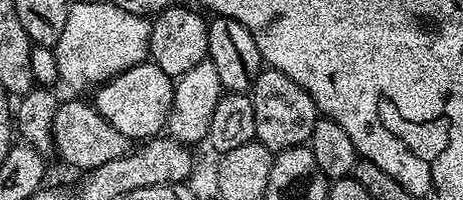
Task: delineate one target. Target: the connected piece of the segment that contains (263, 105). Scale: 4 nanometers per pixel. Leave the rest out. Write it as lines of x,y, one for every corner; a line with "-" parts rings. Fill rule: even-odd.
272,68
262,69
253,85
251,97
255,108
256,141
274,152
304,146
310,141
319,111
315,100
311,100
309,93
299,88
291,76
283,76
283,72

